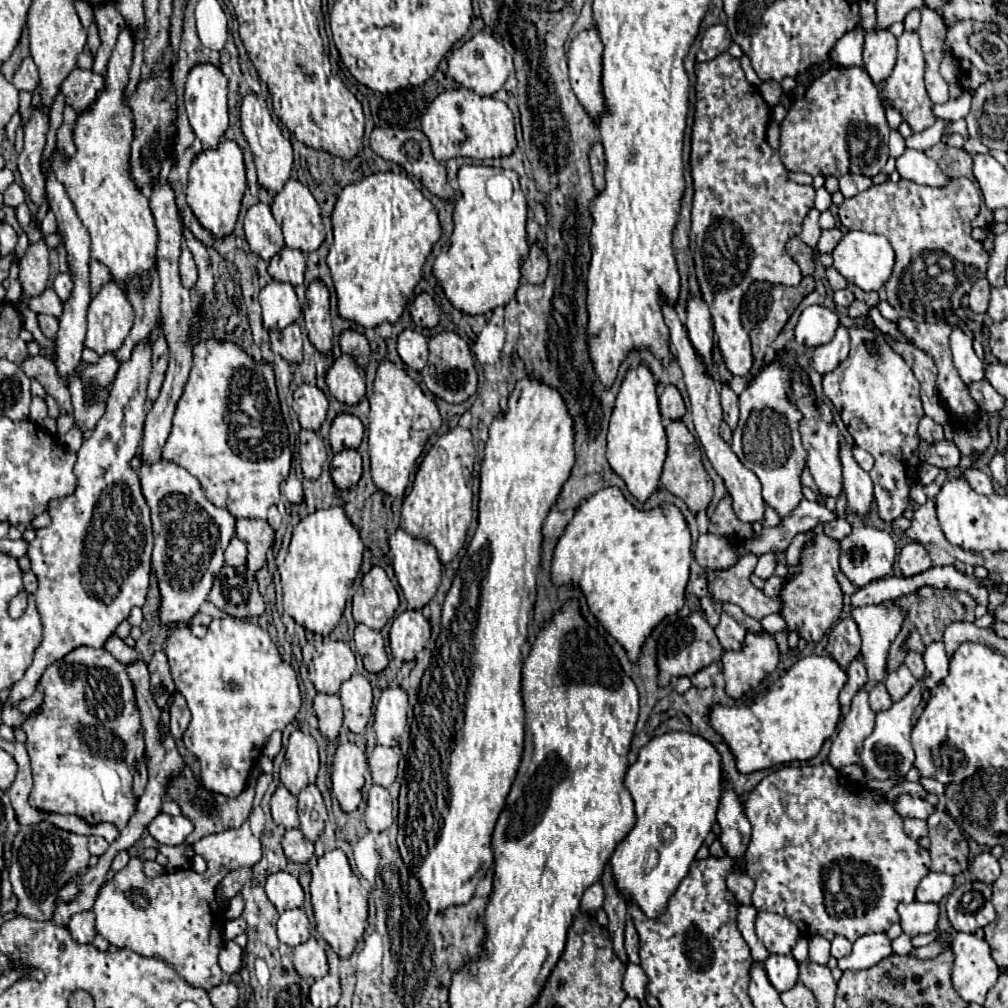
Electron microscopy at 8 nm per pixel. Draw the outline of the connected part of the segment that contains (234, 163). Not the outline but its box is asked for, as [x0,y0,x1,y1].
[186,138,246,238]

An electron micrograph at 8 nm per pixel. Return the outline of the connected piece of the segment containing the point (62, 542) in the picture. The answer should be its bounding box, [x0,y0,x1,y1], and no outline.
[8,322,162,704]

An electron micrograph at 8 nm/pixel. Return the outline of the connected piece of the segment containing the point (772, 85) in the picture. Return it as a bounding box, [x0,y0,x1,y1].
[760,80,782,108]

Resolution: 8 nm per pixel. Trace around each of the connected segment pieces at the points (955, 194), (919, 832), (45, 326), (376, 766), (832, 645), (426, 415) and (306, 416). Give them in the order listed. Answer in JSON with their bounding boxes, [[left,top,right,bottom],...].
[[838,178,988,322],[904,818,928,840],[38,314,58,338],[368,746,400,788],[828,618,860,666],[368,362,440,496],[294,384,328,432]]

